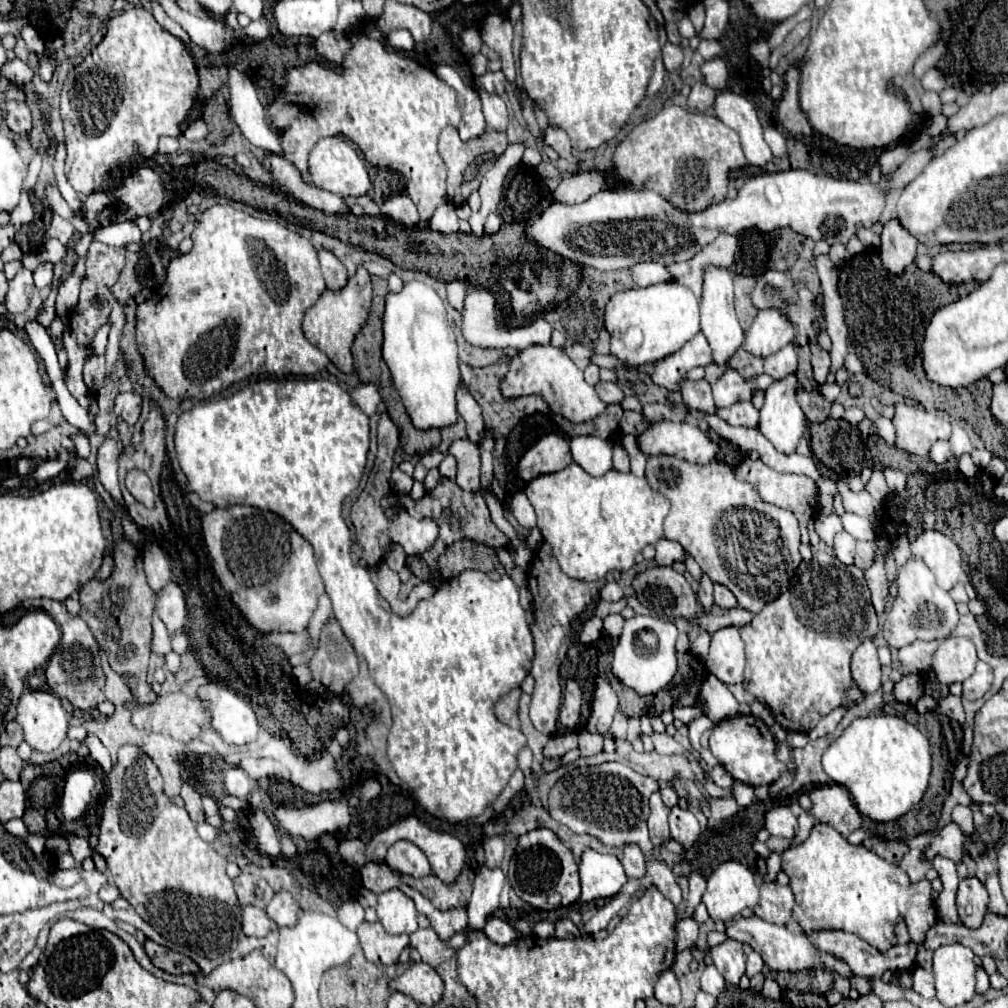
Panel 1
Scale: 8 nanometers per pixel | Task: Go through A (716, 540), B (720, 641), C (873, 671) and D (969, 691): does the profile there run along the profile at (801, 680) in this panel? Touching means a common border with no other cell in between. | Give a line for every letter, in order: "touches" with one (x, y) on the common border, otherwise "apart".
A: touches (771, 601)
B: touches (745, 655)
C: touches (858, 646)
D: apart

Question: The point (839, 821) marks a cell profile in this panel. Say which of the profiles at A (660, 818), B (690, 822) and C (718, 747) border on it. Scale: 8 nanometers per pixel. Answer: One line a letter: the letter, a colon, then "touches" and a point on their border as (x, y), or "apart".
A: apart
B: apart
C: apart

